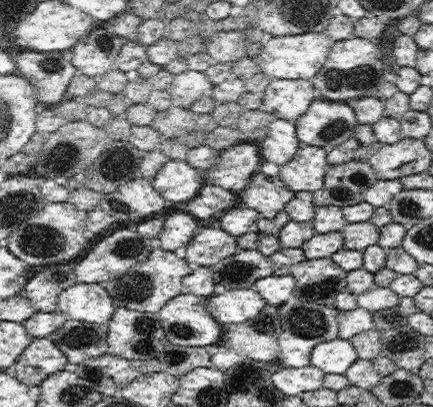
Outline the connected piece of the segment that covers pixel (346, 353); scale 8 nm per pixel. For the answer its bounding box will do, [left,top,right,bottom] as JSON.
[310,338,357,374]

